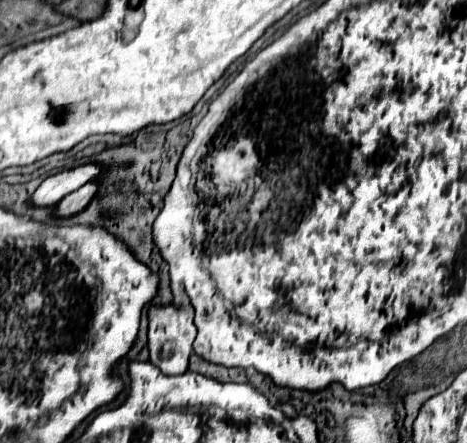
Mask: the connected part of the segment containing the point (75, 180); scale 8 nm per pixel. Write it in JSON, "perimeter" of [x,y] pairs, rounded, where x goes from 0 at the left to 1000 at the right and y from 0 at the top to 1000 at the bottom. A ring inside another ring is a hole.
{"perimeter":[[[186,368],[173,377],[156,377],[143,386],[126,386],[109,400],[101,400],[84,427],[71,436],[71,458],[84,467],[109,467],[122,463],[135,445],[165,431],[182,413],[199,409],[208,395],[221,391],[216,368]]]}

